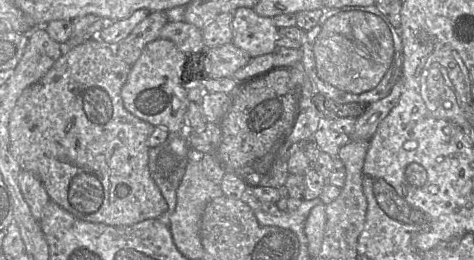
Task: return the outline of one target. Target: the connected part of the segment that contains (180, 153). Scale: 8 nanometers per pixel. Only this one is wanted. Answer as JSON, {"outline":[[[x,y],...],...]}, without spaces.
{"outline":[[[169,132],[164,142],[148,150],[150,175],[168,206],[156,219],[167,226],[176,207],[176,191],[185,173],[190,149],[182,134]]]}

